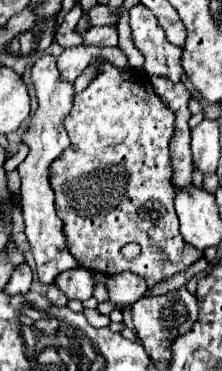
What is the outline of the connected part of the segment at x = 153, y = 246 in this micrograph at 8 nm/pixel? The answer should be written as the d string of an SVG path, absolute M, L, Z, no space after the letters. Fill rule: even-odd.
M95 60L93 66L97 66L97 76L75 96L73 108L65 118L71 146L51 164L49 174L55 190L57 216L63 220L65 246L75 256L77 264L91 272L105 276L133 272L145 278L147 288L153 288L157 282L185 270L203 256L203 252L197 252L191 244L187 248L179 234L169 156L169 142L175 134L175 112L153 92L149 76L143 70L119 70L109 60ZM129 242L141 244L141 256L135 260L125 260L119 252ZM161 250L167 256L167 262L161 260Z

